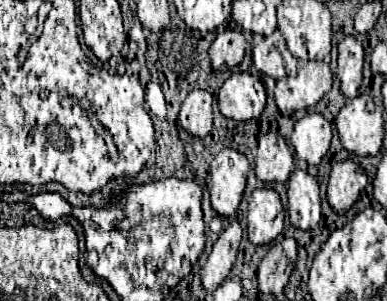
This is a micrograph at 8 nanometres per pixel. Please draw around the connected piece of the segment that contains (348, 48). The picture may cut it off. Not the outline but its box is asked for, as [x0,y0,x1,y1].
[337,35,363,99]

